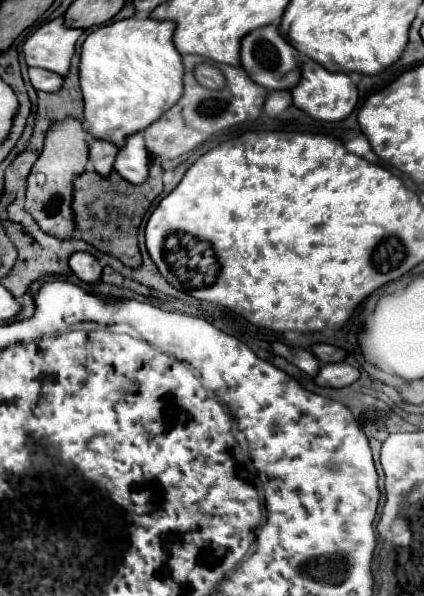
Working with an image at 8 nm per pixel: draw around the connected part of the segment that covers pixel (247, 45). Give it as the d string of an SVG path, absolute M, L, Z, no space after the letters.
M266 27L262 31L256 31L254 35L246 35L246 39L242 39L240 63L250 79L256 85L266 87L268 91L290 91L294 85L298 85L300 79L298 51L278 35L276 27Z

